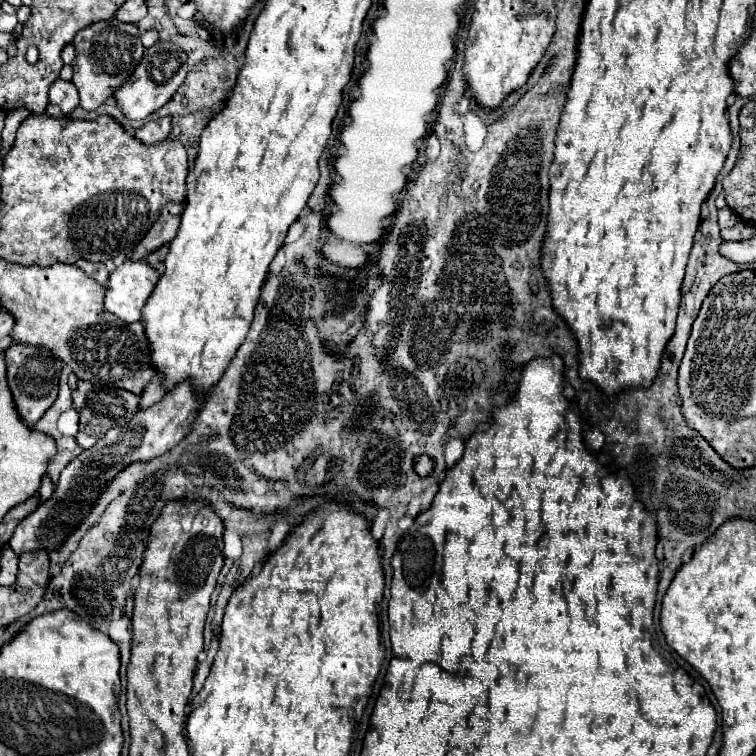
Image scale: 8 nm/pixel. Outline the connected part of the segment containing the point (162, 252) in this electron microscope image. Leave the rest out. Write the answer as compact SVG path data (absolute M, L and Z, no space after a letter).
M164 244L164 246L160 246L156 252L152 252L152 254L146 258L146 262L162 274L164 268L166 268L166 266L164 266L164 258L166 258L166 254L168 254L168 246Z

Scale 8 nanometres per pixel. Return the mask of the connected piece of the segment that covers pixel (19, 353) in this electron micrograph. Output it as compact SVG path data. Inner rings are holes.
M14 342L6 352L6 366L8 366L8 386L16 400L16 408L28 426L34 426L40 416L56 402L58 396L58 380L62 374L62 362L42 346L32 344L18 344Z

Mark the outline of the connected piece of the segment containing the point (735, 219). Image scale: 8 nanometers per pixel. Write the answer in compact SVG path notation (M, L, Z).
M722 208L722 210L718 210L718 224L720 224L720 228L730 228L730 226L736 226L738 222L740 222L742 218L732 210L732 208Z

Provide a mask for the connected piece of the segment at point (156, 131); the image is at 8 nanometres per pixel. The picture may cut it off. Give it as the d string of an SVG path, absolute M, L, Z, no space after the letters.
M164 116L164 118L158 118L158 120L146 122L142 128L138 128L134 132L134 136L144 144L154 144L154 142L160 142L160 140L168 138L170 124L172 124L172 118Z

